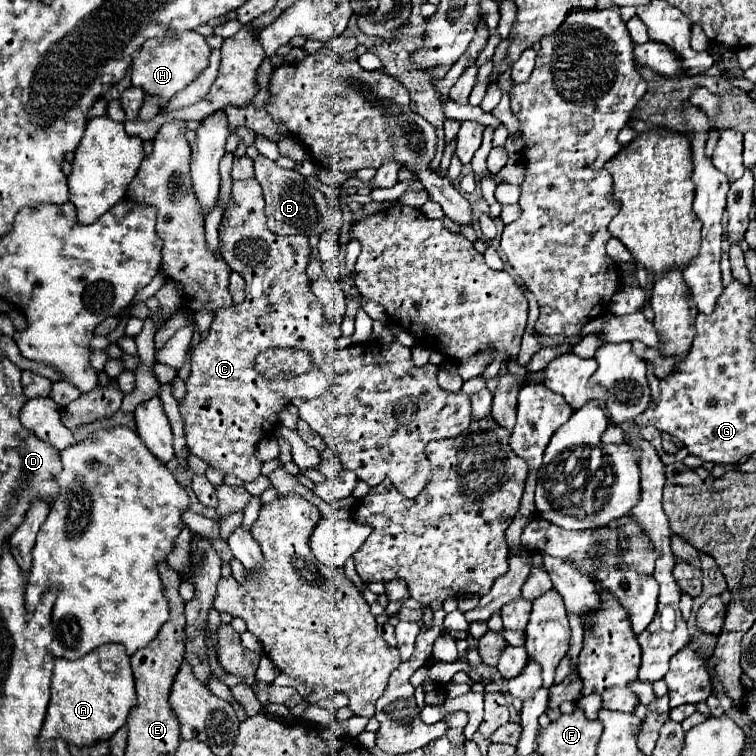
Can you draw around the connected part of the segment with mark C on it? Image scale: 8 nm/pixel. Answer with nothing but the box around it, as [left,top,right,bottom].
[180,179,336,481]

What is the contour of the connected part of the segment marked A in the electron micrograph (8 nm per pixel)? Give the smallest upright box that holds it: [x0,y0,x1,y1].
[38,645,136,747]

